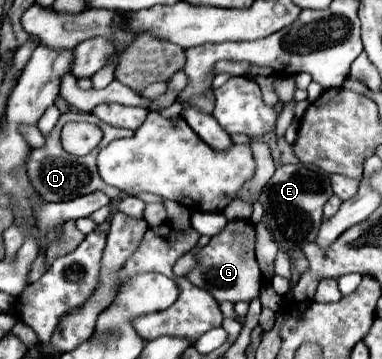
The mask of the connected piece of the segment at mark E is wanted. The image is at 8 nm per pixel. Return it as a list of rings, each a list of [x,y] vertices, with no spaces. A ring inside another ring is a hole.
[[[296,163],[296,165],[280,165],[276,169],[272,179],[262,189],[260,201],[264,205],[268,219],[266,227],[282,251],[296,251],[314,241],[322,221],[322,207],[330,195],[332,189],[328,175],[314,165]]]

